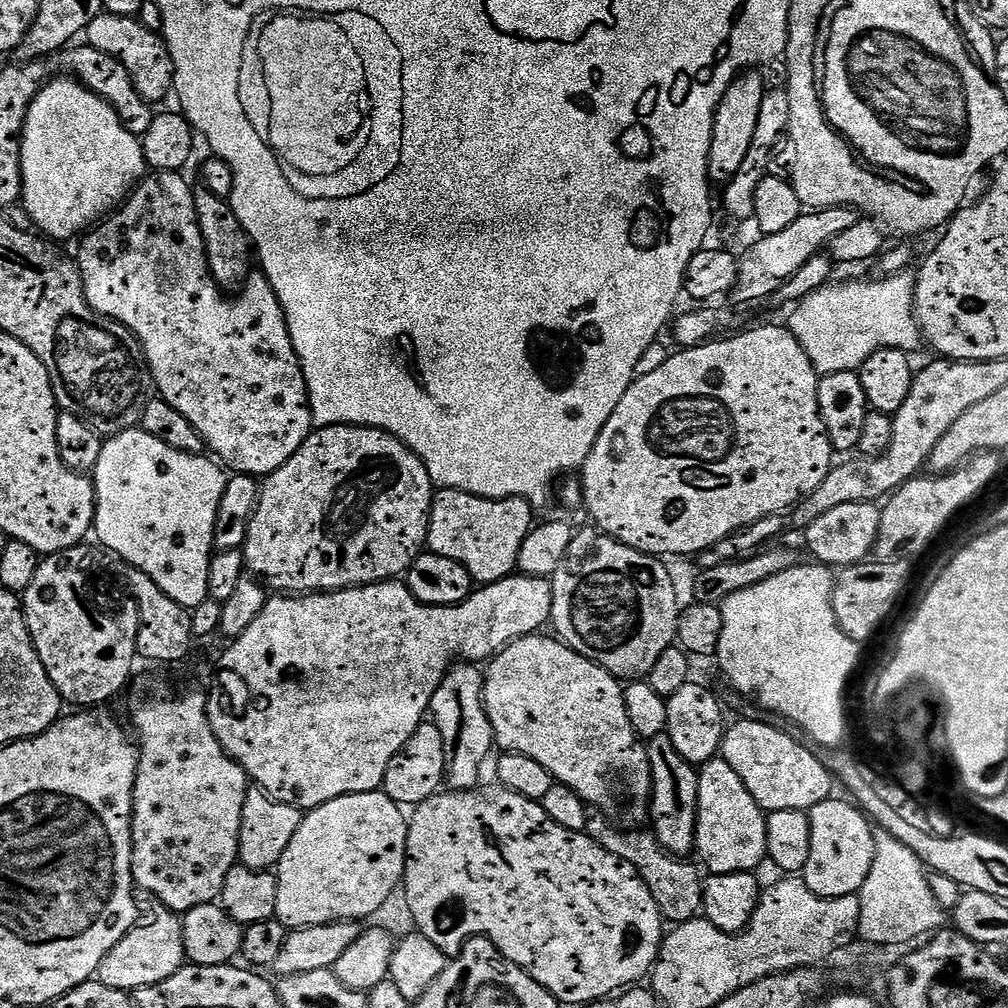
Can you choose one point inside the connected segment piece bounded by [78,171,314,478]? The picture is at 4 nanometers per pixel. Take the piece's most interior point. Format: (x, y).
(229, 367)

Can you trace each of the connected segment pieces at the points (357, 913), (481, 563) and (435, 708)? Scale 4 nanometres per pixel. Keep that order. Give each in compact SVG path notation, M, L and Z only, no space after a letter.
M382 790L334 798L311 809L298 826L298 834L290 838L286 854L282 854L274 869L278 890L275 919L281 920L285 929L295 930L332 924L335 920L360 922L363 916L374 915L391 898L392 891L401 887L404 879L408 845L408 820L404 812L405 809Z
M440 488L432 498L426 544L442 558L454 558L454 562L466 566L477 585L493 584L517 571L522 542L534 527L532 515L532 505L521 496L491 500L457 488Z
M457 662L448 669L442 678L430 709L431 723L438 726L446 742L448 771L446 784L449 789L464 792L481 783L480 767L484 759L494 752L494 737L490 718L484 709L484 672L475 663Z

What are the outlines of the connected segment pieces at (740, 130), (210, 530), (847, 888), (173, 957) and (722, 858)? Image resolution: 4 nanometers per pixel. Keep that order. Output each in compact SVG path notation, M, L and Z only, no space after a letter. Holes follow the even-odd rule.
M745 70L736 77L736 80L722 94L722 102L718 102L716 113L714 114L714 130L712 131L712 141L710 142L710 154L708 155L708 179L713 185L723 186L728 183L734 174L738 174L742 162L746 159L746 153L750 150L750 142L754 142L754 129L758 126L758 113L762 111L762 98L766 91L766 83L760 77L761 73L756 70Z
M137 426L127 428L117 436L107 437L94 469L94 536L101 540L99 543L109 553L112 551L126 563L141 568L147 579L153 580L174 602L189 610L208 599L210 562L214 555L214 522L218 502L222 502L222 494L228 485L225 469L215 459L207 460L206 457L204 454L174 450L174 446L166 446L166 442L154 438L154 434L146 434L143 427Z
M855 803L832 805L819 804L814 809L810 858L804 867L802 878L811 892L824 894L852 894L857 891L858 881L870 874L873 848L873 825L862 815ZM820 872L824 877L819 880Z
M161 907L148 921L137 923L110 950L110 954L102 962L98 979L106 986L117 988L132 994L142 986L154 986L154 982L162 982L162 978L170 978L177 970L184 967L184 926L181 917L169 908Z
M723 758L708 760L699 765L697 824L695 855L700 855L699 863L713 876L734 874L735 872L757 871L760 863L765 863L768 855L766 826L768 821L764 809L754 802L750 790L734 774L734 766Z

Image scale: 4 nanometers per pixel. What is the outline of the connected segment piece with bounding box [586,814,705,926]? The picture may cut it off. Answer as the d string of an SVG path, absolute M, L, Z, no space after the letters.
M601 814L589 815L586 831L591 840L598 842L598 846L630 862L630 866L638 870L650 894L654 894L654 902L658 906L660 915L669 925L685 924L687 920L697 919L701 915L704 907L705 877L700 876L701 869L695 863L692 865L691 859L677 858L669 853L659 844L651 831L620 828Z

